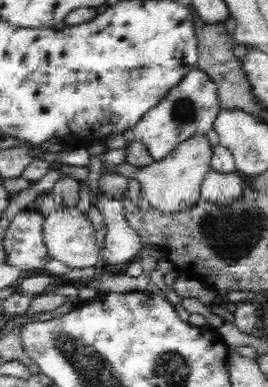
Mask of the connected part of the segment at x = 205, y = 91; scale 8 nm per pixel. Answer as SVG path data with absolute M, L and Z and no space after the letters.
M195 67L183 76L183 81L173 87L164 99L139 117L132 131L134 137L147 148L153 161L158 162L187 138L199 134L206 136L213 128L220 108L215 83L203 70Z

